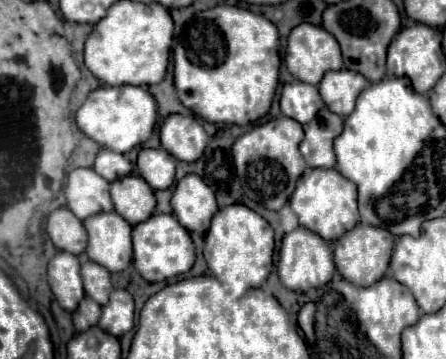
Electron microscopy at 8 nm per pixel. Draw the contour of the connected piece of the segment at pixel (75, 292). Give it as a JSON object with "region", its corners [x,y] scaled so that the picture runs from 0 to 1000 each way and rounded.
{"region":[[[132,699],[110,727],[105,783],[110,783],[110,799],[123,833],[146,866],[168,866],[177,838],[191,827],[177,749],[182,749],[177,716],[146,705],[146,699]]]}

